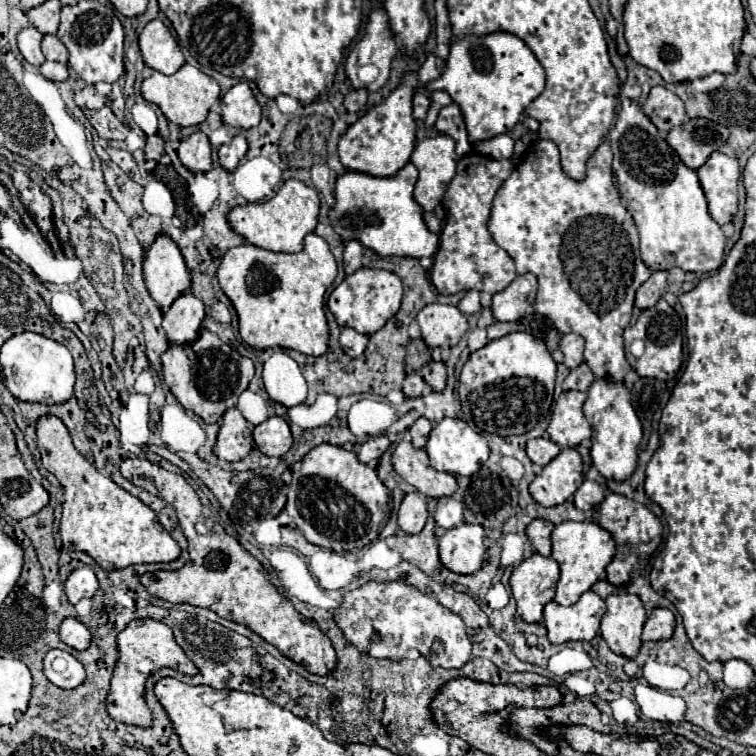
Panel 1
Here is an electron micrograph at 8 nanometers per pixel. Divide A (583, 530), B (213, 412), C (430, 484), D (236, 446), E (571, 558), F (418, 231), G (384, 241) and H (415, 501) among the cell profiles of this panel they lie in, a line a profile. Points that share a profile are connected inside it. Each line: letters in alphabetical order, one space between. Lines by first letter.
A E
B
C
D
F G
H

